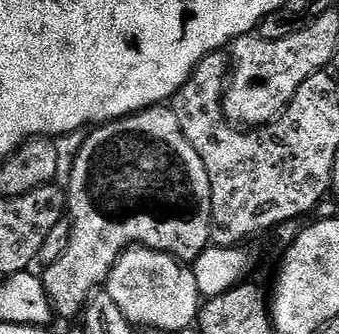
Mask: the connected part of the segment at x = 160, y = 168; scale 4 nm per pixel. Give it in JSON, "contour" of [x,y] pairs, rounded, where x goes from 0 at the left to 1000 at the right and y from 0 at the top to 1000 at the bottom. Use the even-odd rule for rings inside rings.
{"contour":[[[469,311],[437,329],[410,329],[336,365],[304,365],[268,386],[224,473],[201,554],[201,662],[212,716],[201,749],[165,790],[133,799],[118,829],[136,883],[159,916],[162,943],[218,952],[245,937],[268,880],[310,859],[330,802],[363,757],[386,743],[469,749],[501,760],[540,790],[569,790],[622,734],[625,563],[602,479],[555,431],[543,383],[499,314]]]}

